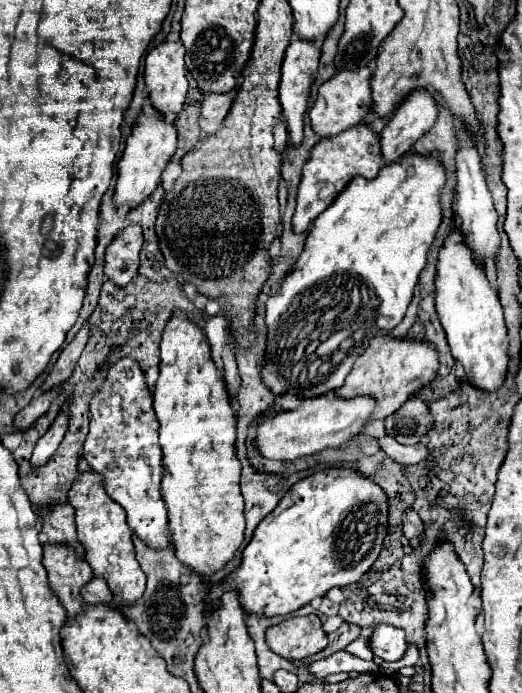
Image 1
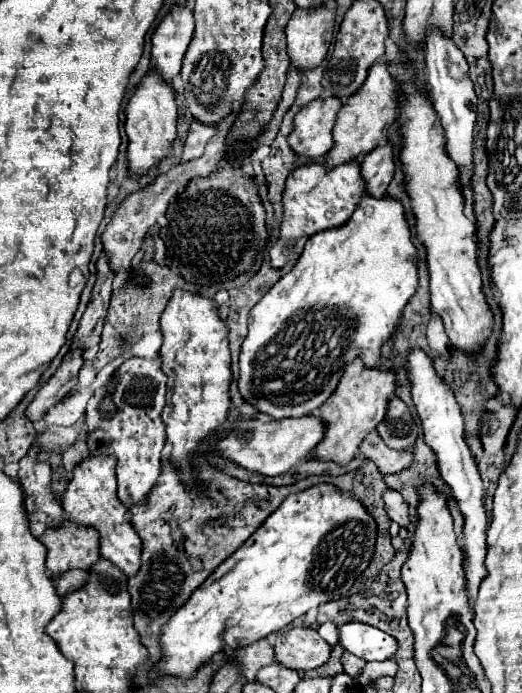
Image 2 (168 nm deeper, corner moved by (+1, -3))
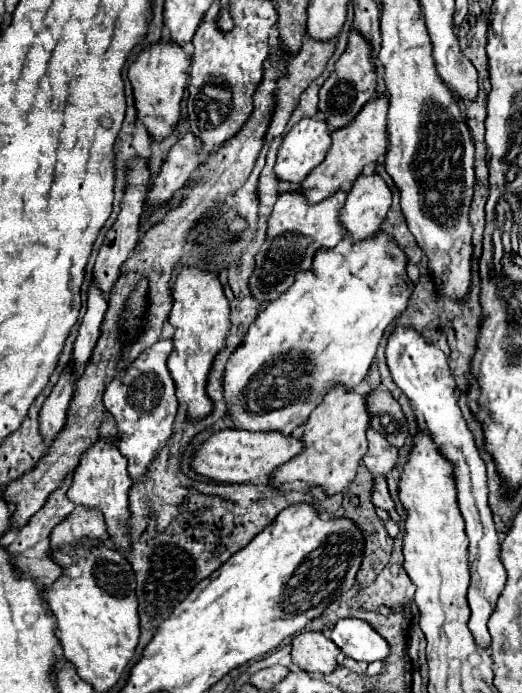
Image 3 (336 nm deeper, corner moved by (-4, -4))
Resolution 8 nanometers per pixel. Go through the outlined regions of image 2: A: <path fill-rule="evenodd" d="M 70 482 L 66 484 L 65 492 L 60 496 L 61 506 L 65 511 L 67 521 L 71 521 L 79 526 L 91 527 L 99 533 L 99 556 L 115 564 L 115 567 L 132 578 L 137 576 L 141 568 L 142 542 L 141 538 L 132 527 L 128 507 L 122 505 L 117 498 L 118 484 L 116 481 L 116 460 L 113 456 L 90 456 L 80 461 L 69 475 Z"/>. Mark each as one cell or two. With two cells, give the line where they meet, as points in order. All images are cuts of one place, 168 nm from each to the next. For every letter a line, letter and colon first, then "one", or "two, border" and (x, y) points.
A: one

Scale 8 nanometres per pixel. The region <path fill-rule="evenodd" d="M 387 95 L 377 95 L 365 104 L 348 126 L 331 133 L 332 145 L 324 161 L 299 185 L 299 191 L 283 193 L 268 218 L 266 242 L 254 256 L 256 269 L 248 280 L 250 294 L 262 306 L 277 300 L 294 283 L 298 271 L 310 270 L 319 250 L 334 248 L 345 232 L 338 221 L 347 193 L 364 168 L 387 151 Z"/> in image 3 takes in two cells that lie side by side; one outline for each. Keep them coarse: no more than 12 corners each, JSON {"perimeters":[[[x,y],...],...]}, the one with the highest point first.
{"perimeters":[[[387,95],[331,133],[299,185],[308,204],[347,192],[387,151]],[[347,192],[310,205],[279,195],[254,256],[250,294],[262,306],[344,238]]]}

